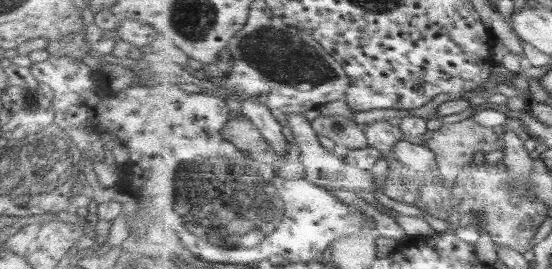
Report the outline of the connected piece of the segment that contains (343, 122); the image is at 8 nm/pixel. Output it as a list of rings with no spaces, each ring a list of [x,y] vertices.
[[[320,115],[312,124],[318,134],[329,137],[335,144],[343,145],[350,151],[371,145],[366,130],[351,117]]]

